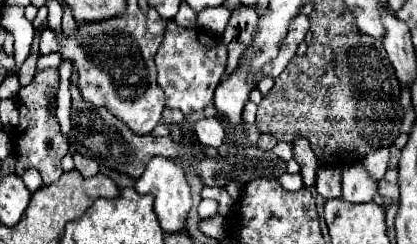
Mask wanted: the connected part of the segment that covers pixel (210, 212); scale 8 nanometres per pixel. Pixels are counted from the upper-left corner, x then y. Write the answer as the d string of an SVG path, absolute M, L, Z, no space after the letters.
M203 199L201 203L199 203L199 215L203 217L203 219L211 219L211 217L215 217L219 213L219 203L215 201L215 199Z

